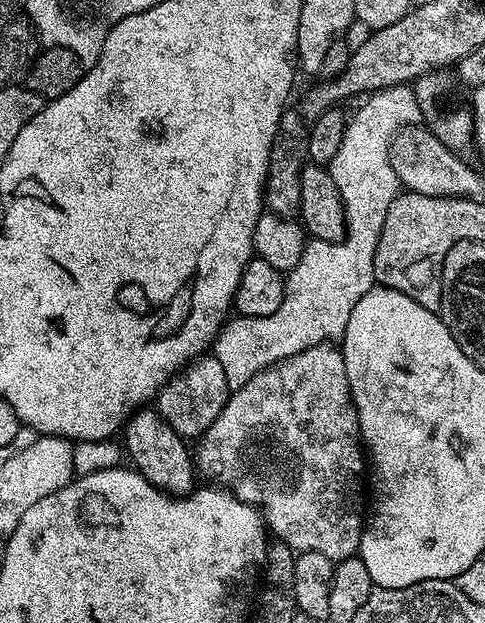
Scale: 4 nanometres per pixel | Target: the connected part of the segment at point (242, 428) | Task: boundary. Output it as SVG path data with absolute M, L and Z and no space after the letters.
M334 343L318 344L309 350L301 350L301 354L293 354L288 360L272 363L264 372L259 372L245 386L234 389L228 395L227 405L221 410L217 422L209 426L209 430L198 441L199 449L194 449L193 460L198 471L208 476L208 481L222 486L246 504L254 504L263 514L266 527L275 532L282 543L287 544L296 553L316 552L325 554L332 562L338 562L356 555L363 537L365 523L365 500L363 504L363 464L365 468L365 449L359 434L359 419L355 403L351 400L349 378L345 374L345 358L342 351Z

